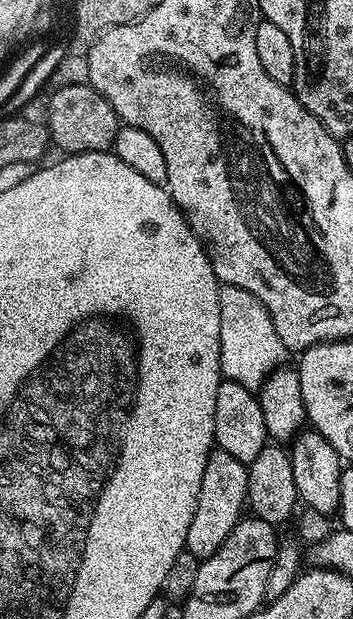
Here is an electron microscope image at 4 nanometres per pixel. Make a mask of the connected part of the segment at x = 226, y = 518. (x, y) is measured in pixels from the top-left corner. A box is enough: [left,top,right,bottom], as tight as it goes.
[185,448,248,559]

